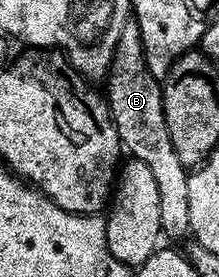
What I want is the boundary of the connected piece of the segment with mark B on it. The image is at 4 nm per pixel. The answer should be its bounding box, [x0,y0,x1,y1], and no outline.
[107,18,191,241]

